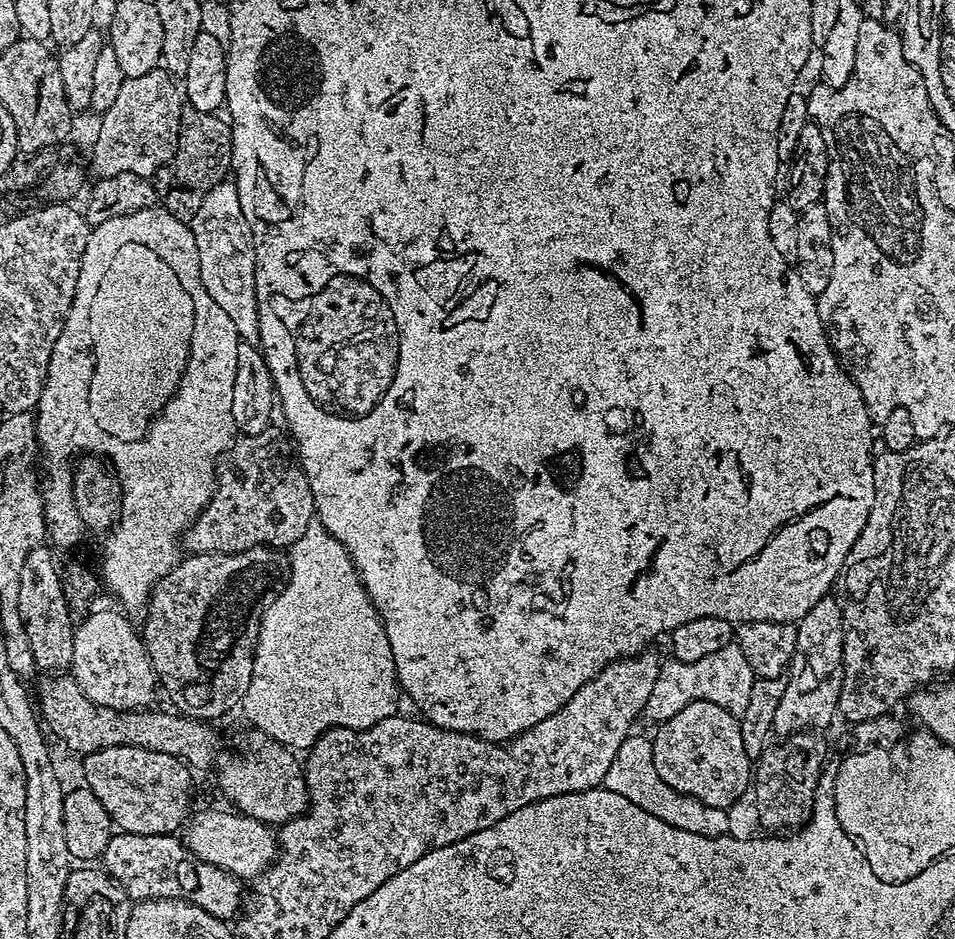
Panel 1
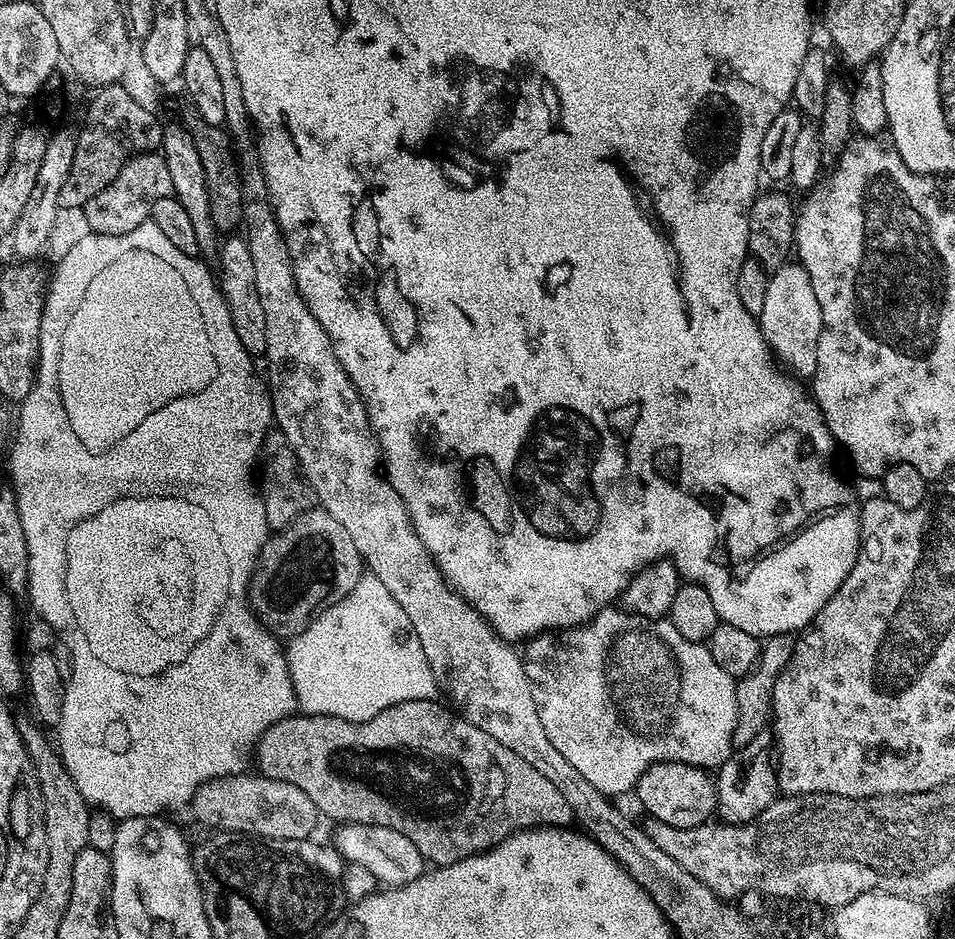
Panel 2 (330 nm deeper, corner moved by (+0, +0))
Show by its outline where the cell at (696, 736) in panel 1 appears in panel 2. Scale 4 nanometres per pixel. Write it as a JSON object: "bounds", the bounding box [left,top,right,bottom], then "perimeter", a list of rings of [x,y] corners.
{"bounds":[634,764,718,830],"perimeter":[[[651,764],[636,783],[634,796],[654,819],[661,820],[673,830],[709,823],[718,808],[715,779],[705,769],[695,768],[693,764]]]}

